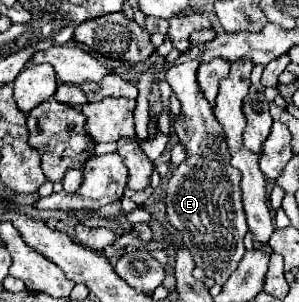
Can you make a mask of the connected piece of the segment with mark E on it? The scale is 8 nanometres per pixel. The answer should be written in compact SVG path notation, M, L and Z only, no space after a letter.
M188 60L168 68L164 74L166 82L172 86L182 104L182 114L174 120L172 128L186 150L186 160L172 170L166 186L164 222L180 234L184 246L192 252L196 266L200 266L206 276L214 278L216 284L224 284L238 268L236 264L246 252L242 240L248 232L248 226L238 186L240 176L238 170L230 164L226 134L222 132L212 106L198 88L198 66L200 60Z

